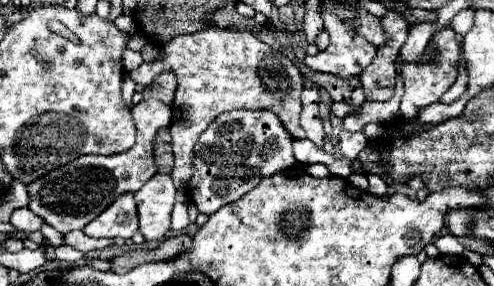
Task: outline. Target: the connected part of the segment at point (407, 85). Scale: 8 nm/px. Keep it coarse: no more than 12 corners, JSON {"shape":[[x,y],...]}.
{"shape":[[452,29],[432,35],[438,55],[396,57],[404,79],[400,115],[436,103],[455,82],[460,45]]}

